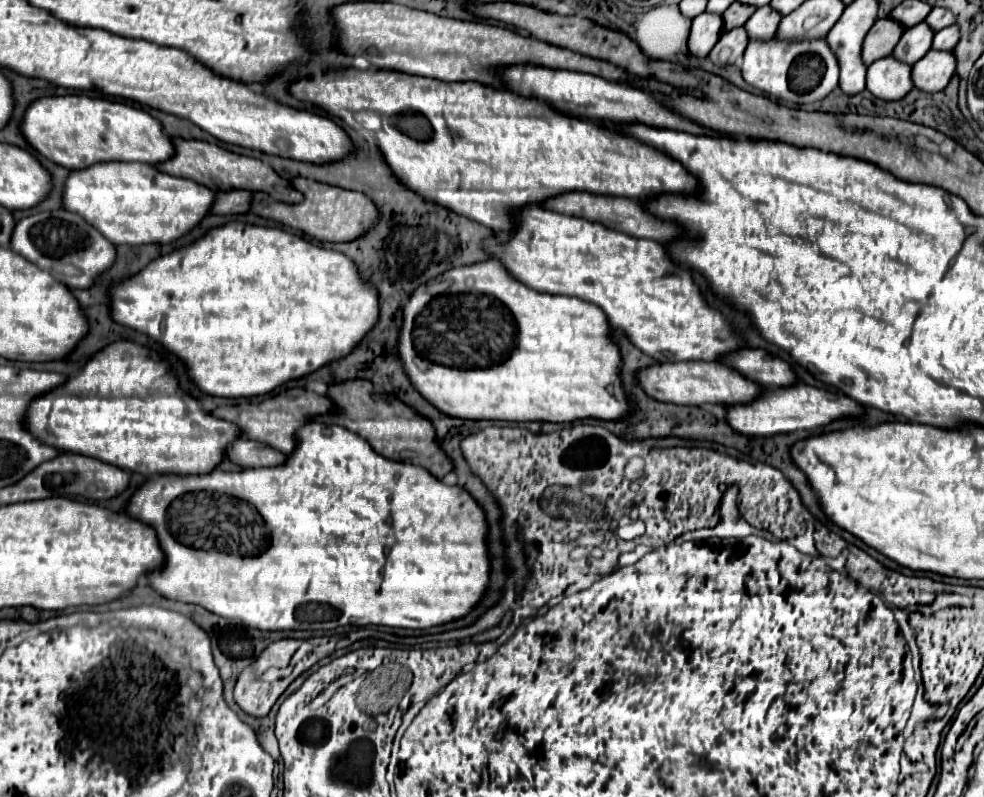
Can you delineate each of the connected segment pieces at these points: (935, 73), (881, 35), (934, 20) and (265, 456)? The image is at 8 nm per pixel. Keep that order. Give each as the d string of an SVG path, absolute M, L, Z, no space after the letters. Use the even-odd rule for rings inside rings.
M930 51L912 67L912 81L918 89L934 93L946 89L956 71L956 57L952 51Z
M890 17L878 19L864 39L864 47L862 47L864 63L872 65L876 59L892 55L892 49L900 41L904 31L906 31L906 27Z
M934 7L934 9L932 9L932 13L926 17L926 23L928 23L934 31L940 31L940 29L950 27L952 23L956 23L956 15L954 15L950 9Z
M238 439L228 449L228 459L242 467L276 467L284 465L288 457L284 453L276 453L276 449L268 449L268 445L260 445L258 441Z

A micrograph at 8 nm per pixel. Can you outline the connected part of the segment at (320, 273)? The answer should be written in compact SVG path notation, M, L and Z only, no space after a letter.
M232 221L224 227L212 229L206 237L198 239L192 245L186 245L178 251L172 251L164 257L158 257L152 261L146 269L142 269L138 275L130 277L124 283L114 285L112 289L112 319L116 323L122 323L126 327L132 327L136 331L142 331L150 335L152 339L160 341L168 351L176 353L190 369L190 377L194 383L206 391L208 395L216 397L256 397L256 395L268 395L276 387L306 377L320 367L344 359L346 353L352 353L352 349L368 335L368 329L376 325L376 317L380 317L380 303L376 301L376 289L368 285L368 281L360 281L360 273L356 273L356 265L352 265L350 257L344 257L344 253L334 249L324 249L318 245L312 245L310 241L288 233L278 227L256 227L256 225L244 225L238 221Z

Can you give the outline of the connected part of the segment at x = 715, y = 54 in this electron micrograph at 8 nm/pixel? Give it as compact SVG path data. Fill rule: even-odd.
M736 27L732 31L724 31L720 41L714 45L714 49L710 51L710 61L718 67L724 67L724 65L732 65L736 63L744 49L748 45L748 33L744 27Z

